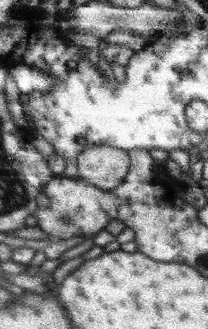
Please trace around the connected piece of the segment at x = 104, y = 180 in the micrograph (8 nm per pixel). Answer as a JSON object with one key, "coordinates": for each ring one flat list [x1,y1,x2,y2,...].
{"coordinates":[[106,144,84,149,78,159,79,178,103,190,118,187,131,169,127,151]]}

